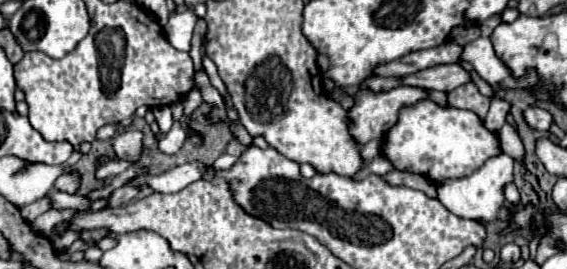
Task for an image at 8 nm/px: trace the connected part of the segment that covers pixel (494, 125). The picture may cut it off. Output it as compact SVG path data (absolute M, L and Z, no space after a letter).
M493 98L489 107L489 111L484 120L484 126L493 133L498 134L502 125L506 121L511 104L501 98Z

